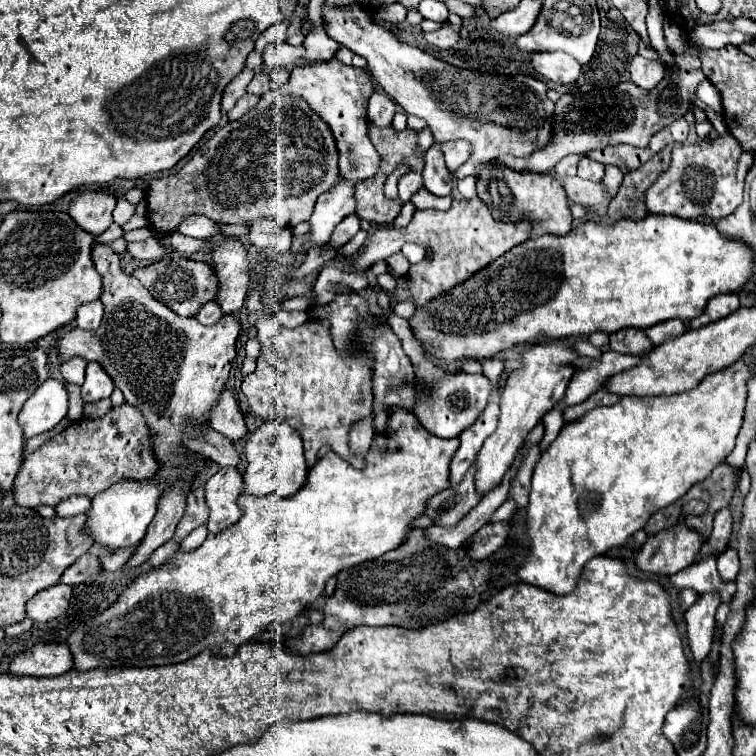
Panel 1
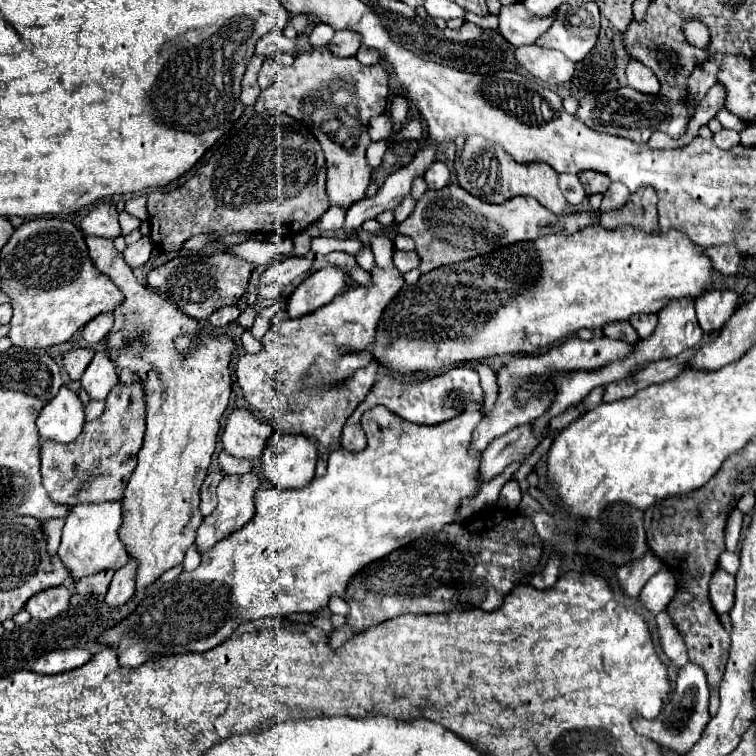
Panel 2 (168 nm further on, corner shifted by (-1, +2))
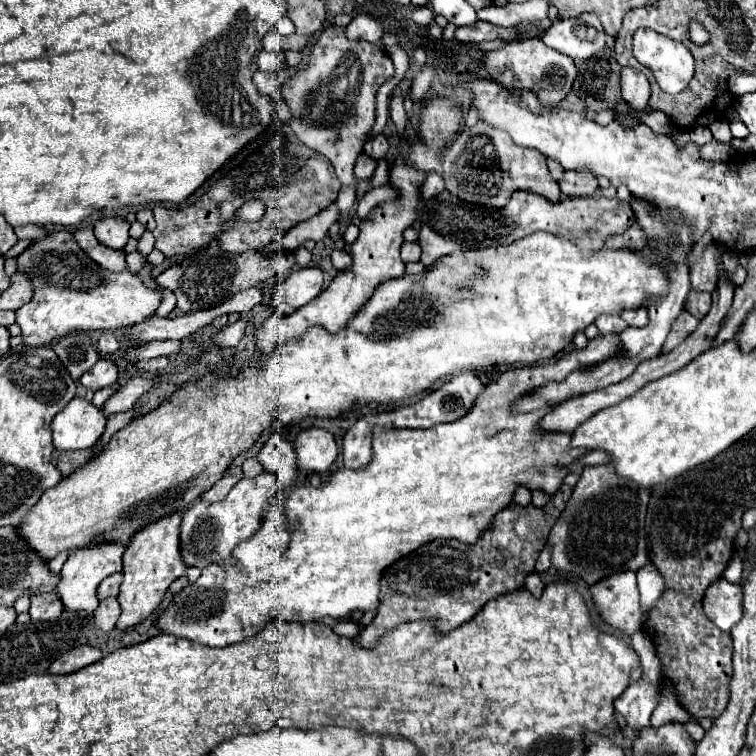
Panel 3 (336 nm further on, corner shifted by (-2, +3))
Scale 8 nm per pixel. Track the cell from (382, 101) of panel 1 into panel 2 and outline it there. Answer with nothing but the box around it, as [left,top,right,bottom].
[368,114,392,142]

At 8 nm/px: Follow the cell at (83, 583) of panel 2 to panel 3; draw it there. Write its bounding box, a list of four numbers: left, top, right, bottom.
[99,575,123,599]

